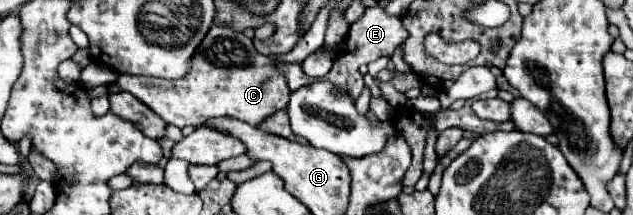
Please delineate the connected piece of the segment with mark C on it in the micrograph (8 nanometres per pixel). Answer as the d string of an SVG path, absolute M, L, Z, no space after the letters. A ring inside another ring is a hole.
M212 24L200 48L196 48L190 70L178 84L172 84L162 78L144 78L132 74L118 74L116 86L130 92L140 102L144 102L154 114L158 114L166 124L184 128L200 126L208 118L230 116L246 124L256 126L258 120L264 120L276 110L286 108L290 88L278 70L274 68L276 60L262 56L250 38L242 32L236 32L228 24Z

